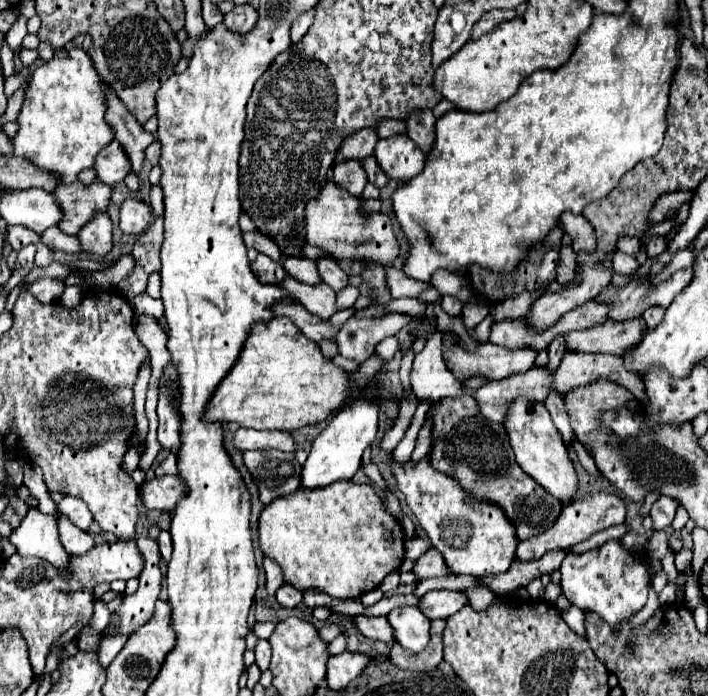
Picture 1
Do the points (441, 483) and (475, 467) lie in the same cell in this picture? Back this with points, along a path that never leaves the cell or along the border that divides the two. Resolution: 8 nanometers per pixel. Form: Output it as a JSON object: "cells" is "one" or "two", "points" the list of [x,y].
{"cells":"two","points":[[429,454],[432,467],[436,471],[453,474],[460,482],[460,485],[472,497],[498,504],[514,524],[517,535]]}

